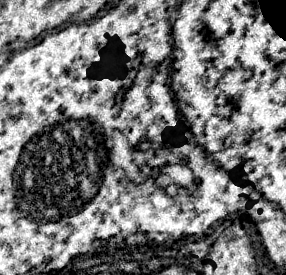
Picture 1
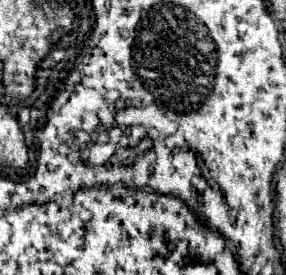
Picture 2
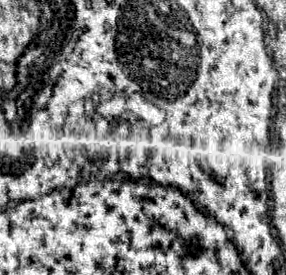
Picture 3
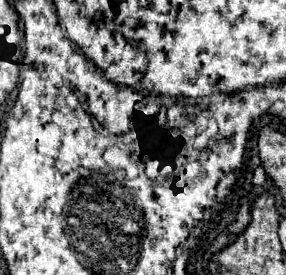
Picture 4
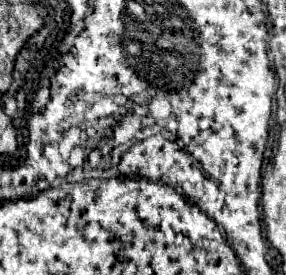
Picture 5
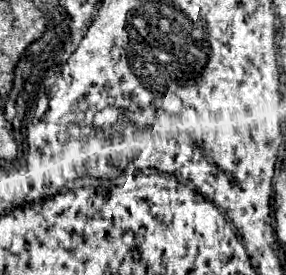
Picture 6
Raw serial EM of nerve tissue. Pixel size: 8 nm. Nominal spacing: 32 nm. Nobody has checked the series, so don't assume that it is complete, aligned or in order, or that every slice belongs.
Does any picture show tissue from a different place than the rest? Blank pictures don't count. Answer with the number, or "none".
none

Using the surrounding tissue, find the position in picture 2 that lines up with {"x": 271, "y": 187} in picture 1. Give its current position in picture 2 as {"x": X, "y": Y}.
{"x": 35, "y": 219}

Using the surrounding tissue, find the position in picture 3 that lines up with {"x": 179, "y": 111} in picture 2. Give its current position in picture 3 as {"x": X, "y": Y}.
{"x": 164, "y": 101}

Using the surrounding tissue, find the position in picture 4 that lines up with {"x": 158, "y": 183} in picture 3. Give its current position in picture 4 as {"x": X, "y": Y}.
{"x": 128, "y": 87}

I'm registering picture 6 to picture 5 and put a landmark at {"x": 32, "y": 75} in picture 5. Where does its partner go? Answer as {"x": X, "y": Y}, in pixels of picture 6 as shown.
{"x": 36, "y": 84}

